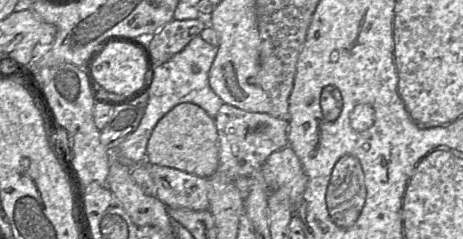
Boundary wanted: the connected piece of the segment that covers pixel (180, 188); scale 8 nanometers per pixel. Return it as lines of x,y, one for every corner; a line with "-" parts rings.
150,164
156,197
167,208
209,210
208,178
171,167

